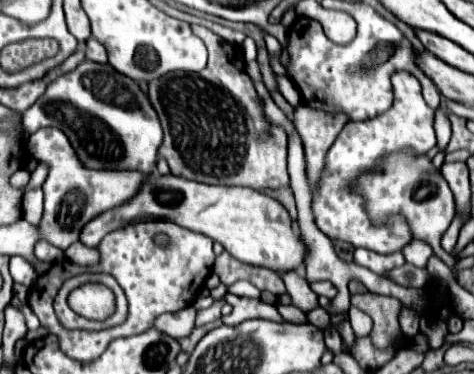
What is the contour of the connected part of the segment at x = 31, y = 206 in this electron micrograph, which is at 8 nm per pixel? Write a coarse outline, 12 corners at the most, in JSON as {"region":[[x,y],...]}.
{"region":[[42,189],[24,193],[22,217],[32,225],[42,217]]}

